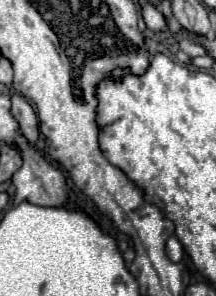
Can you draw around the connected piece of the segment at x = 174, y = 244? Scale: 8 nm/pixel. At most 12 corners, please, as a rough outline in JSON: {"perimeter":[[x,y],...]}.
{"perimeter":[[177,236],[167,240],[167,256],[173,262],[181,262],[183,246]]}

